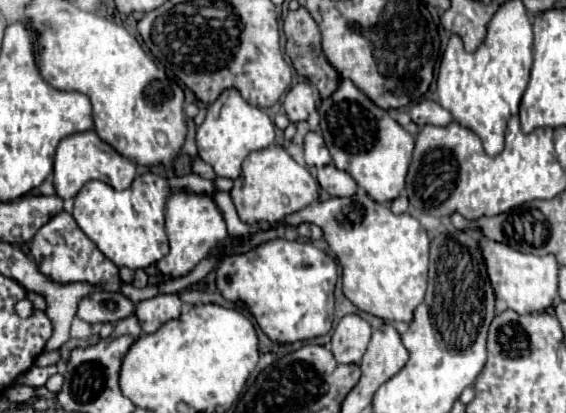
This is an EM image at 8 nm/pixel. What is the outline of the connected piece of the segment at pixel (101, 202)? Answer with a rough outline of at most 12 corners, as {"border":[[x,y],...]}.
{"border":[[197,174],[137,176],[127,190],[91,180],[73,218],[117,266],[167,256],[173,190],[215,194]]}

